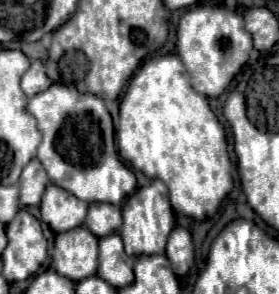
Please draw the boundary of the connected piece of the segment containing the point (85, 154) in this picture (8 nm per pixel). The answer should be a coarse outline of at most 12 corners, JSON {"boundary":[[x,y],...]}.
{"boundary":[[52,84],[26,110],[36,156],[84,202],[122,204],[134,172],[102,98]]}

